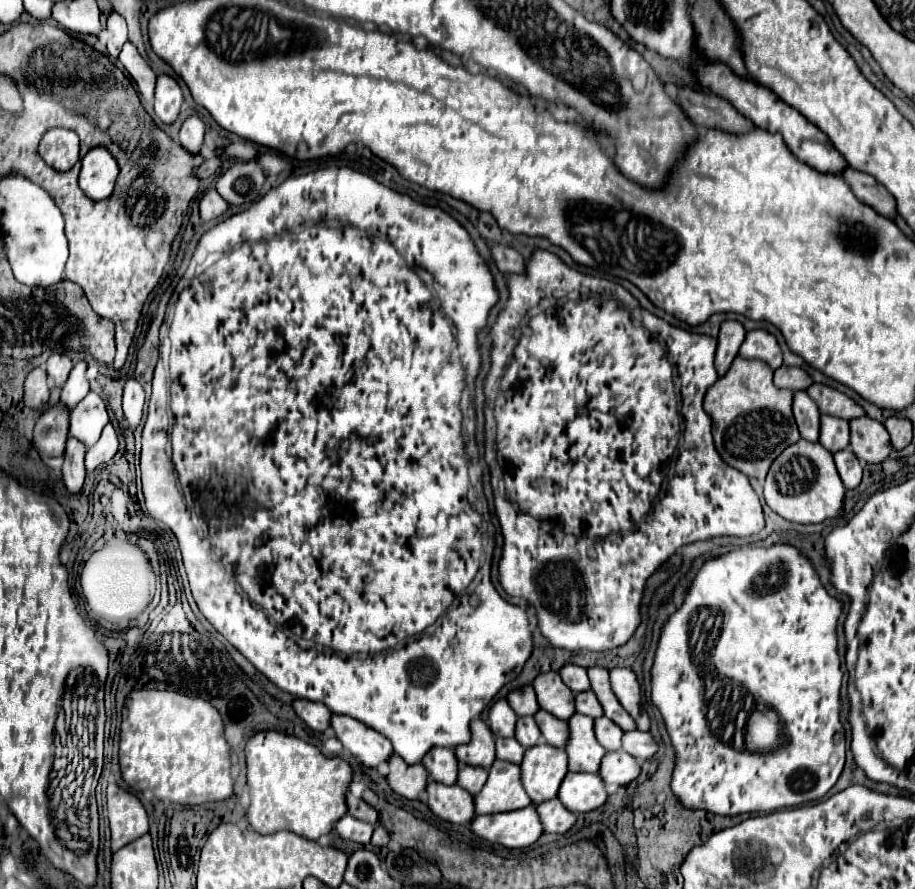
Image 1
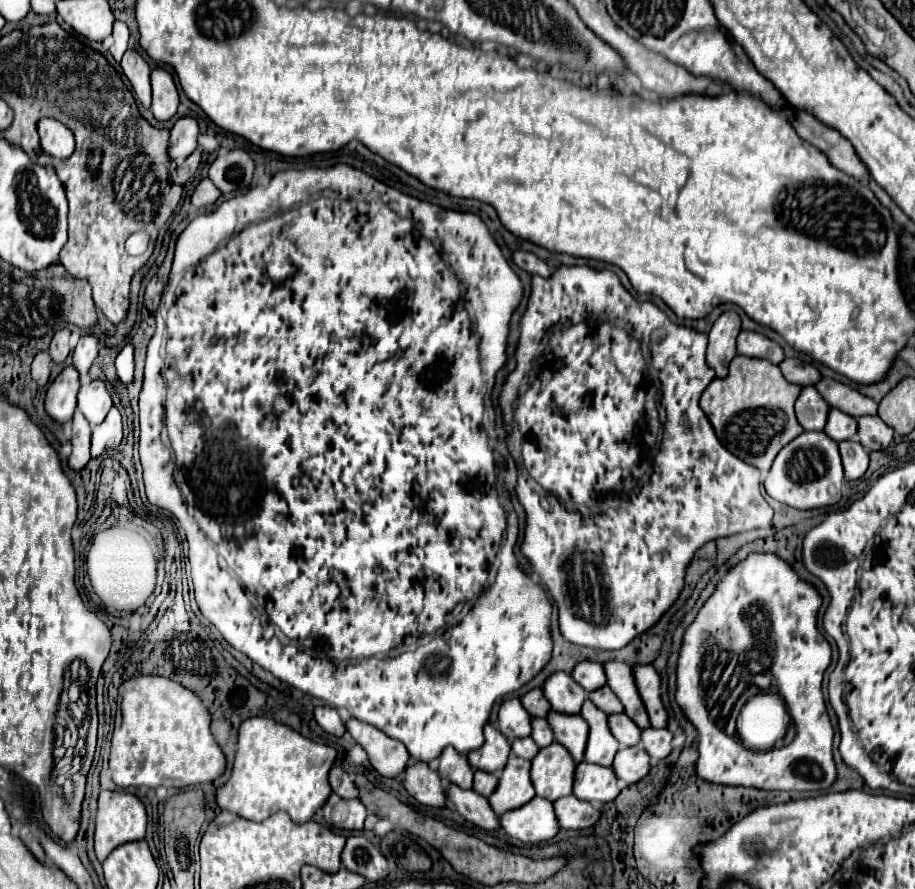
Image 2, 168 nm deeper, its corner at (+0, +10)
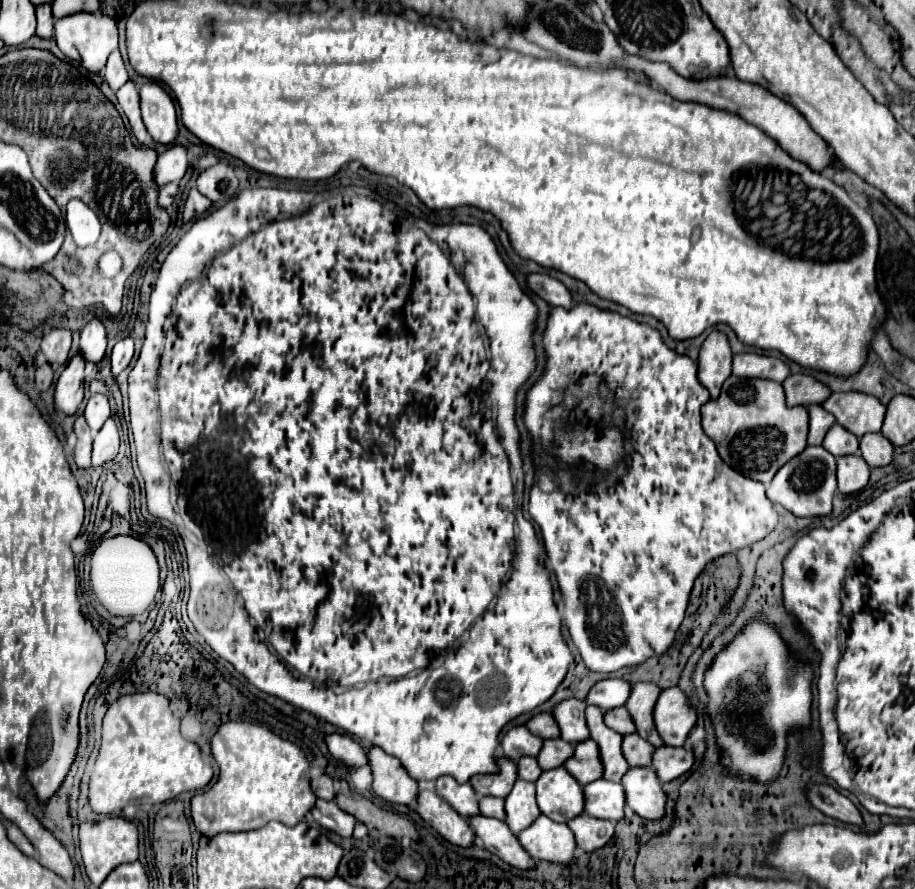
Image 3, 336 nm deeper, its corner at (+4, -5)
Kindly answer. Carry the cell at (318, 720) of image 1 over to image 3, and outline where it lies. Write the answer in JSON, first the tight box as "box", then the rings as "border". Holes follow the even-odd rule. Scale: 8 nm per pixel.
{"box":[326,734,368,768],"border":[[[328,734],[326,736],[326,746],[330,750],[330,754],[336,758],[336,760],[342,760],[346,766],[352,766],[352,768],[358,768],[358,766],[364,766],[368,764],[366,760],[366,752],[362,750],[362,746],[358,742],[354,742],[350,736],[346,734]]]}

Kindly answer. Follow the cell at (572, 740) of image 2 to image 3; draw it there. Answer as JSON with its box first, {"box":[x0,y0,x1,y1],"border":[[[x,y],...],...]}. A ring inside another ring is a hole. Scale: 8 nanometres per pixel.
{"box":[564,740,600,786],"border":[[[582,740],[574,746],[574,754],[564,762],[564,768],[572,772],[580,786],[590,784],[592,780],[600,778],[600,754],[594,740]]]}

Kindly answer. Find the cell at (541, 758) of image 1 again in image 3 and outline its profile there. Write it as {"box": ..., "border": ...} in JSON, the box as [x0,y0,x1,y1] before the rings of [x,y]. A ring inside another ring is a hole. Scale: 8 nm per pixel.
{"box":[536,766,584,822],"border":[[[562,766],[544,770],[536,780],[536,802],[542,814],[566,822],[584,810],[582,786]]]}

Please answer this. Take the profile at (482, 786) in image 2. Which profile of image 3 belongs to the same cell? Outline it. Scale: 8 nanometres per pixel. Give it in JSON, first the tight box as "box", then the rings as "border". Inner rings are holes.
{"box":[480,796,504,820],"border":[[[496,796],[480,798],[480,814],[504,820],[504,800],[500,800]]]}

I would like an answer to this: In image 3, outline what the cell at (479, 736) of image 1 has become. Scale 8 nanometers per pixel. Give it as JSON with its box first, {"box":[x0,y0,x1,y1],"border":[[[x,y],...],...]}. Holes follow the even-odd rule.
{"box":[470,756,518,798],"border":[[[504,756],[496,758],[498,772],[494,774],[476,774],[470,778],[470,786],[476,790],[478,796],[498,796],[504,798],[512,790],[514,780],[518,778],[516,764]]]}

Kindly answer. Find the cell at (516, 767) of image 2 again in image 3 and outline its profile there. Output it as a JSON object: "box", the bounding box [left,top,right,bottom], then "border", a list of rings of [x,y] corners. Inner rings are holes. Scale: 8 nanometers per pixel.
{"box":[506,780,540,834],"border":[[[516,780],[512,792],[506,796],[506,824],[508,828],[518,834],[520,830],[528,828],[538,816],[540,810],[536,806],[536,798],[534,798],[534,782],[526,782],[526,780]]]}

